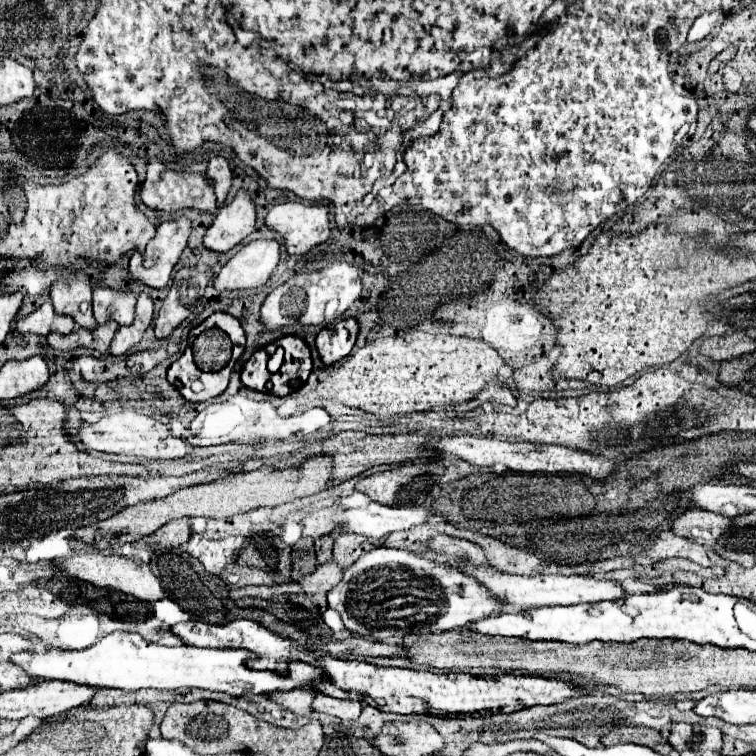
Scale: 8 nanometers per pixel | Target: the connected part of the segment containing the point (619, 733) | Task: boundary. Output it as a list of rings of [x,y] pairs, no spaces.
[[[614,727],[608,735],[602,737],[604,745],[614,745],[614,743],[636,743],[650,747],[658,753],[668,753],[668,741],[656,731],[648,727]]]

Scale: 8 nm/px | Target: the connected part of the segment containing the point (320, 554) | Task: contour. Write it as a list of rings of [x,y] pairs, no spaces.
[[[324,535],[324,537],[316,539],[316,561],[318,561],[318,565],[328,563],[332,559],[332,547],[334,547],[332,535]]]

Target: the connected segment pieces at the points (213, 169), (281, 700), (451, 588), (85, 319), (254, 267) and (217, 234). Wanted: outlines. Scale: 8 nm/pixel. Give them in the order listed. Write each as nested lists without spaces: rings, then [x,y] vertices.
[[[224,157],[210,159],[208,171],[206,171],[206,179],[208,179],[210,187],[214,189],[218,207],[222,207],[222,203],[224,203],[224,199],[226,199],[230,187],[232,187],[232,171],[230,171],[230,167],[228,167]]]
[[[294,689],[288,693],[272,693],[268,695],[270,701],[278,703],[282,709],[288,709],[296,715],[310,715],[312,709],[312,701],[314,701],[314,693],[312,691],[304,691],[304,689]]]
[[[378,547],[356,559],[346,571],[342,581],[328,593],[330,609],[338,611],[344,627],[356,635],[386,639],[386,637],[404,637],[406,633],[438,633],[450,629],[464,629],[470,623],[498,615],[504,611],[512,611],[512,607],[500,599],[496,599],[490,589],[486,589],[478,579],[462,573],[452,565],[444,565],[422,557],[414,551],[406,549],[388,549]]]
[[[66,271],[50,291],[54,311],[58,315],[70,315],[74,323],[82,329],[94,329],[96,321],[92,317],[92,287],[88,275],[78,271]]]
[[[252,241],[244,245],[214,277],[214,287],[218,291],[236,289],[256,289],[264,285],[278,265],[278,241]]]
[[[240,189],[232,203],[224,205],[204,235],[204,247],[226,253],[254,231],[256,209],[250,195]]]

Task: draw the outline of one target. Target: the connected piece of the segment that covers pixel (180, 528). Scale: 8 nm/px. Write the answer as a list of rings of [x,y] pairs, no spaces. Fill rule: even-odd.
[[[178,519],[178,521],[172,521],[170,525],[164,525],[160,531],[152,533],[150,537],[146,537],[144,543],[148,543],[148,545],[158,545],[160,543],[160,551],[168,551],[168,549],[180,547],[188,539],[190,539],[188,519]]]

